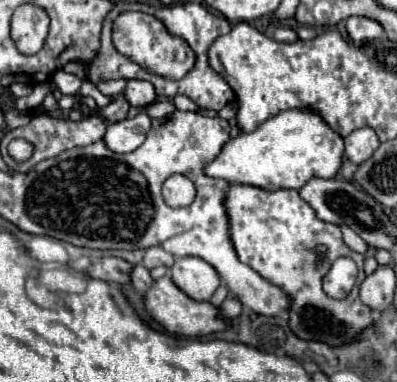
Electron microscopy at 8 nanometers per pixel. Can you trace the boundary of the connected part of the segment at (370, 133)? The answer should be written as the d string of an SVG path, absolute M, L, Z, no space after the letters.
M360 128L344 138L344 156L354 164L362 164L374 154L378 146L380 142L376 132L372 128Z

